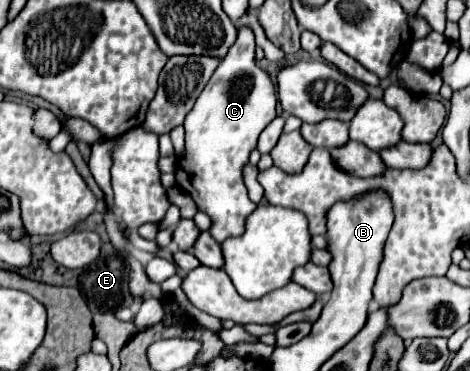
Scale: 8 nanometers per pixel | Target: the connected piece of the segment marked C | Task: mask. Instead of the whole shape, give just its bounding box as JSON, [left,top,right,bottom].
[176,25,276,243]

